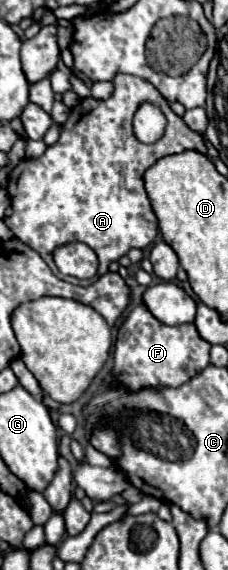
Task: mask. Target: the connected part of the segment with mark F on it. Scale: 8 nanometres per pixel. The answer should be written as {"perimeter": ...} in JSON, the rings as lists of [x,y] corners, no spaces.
{"perimeter":[[[137,305],[117,331],[111,377],[127,391],[141,391],[145,387],[181,387],[209,365],[209,349],[211,345],[199,337],[193,323],[169,327],[159,323],[145,305]]]}

